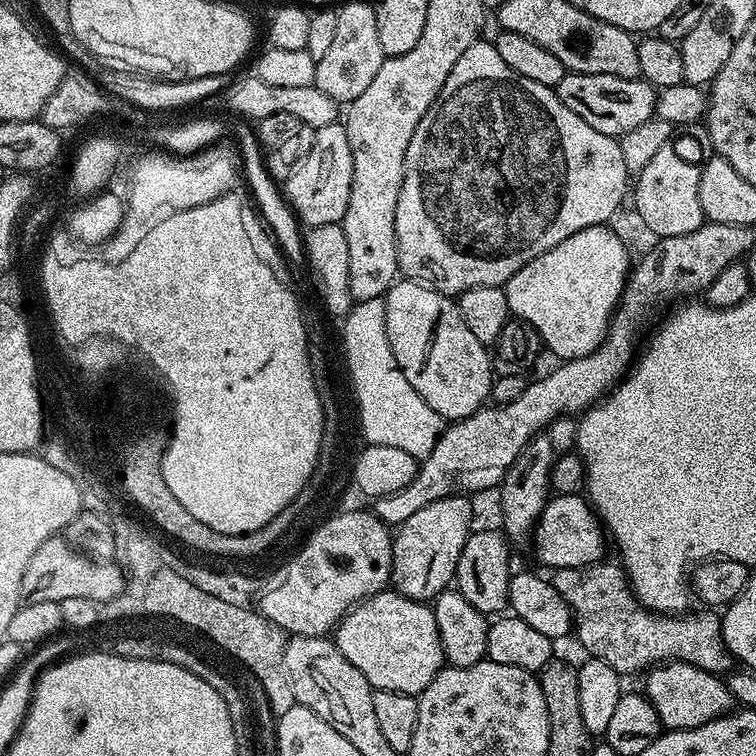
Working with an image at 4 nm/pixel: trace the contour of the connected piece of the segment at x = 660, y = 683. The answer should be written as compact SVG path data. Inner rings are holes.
M669 660L666 664L647 669L644 678L643 695L654 706L665 729L706 726L706 722L727 716L733 711L734 701L727 683L717 673L707 672L693 664Z

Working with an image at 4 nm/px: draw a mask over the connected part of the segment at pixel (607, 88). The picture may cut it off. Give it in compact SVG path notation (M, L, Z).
M568 72L557 84L556 93L572 113L578 114L582 122L590 122L598 134L619 138L656 116L657 89L643 78L627 80L614 74Z

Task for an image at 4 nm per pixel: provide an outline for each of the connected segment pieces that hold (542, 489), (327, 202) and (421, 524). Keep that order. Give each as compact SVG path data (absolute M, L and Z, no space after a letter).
M541 434L527 444L522 454L518 454L518 458L514 458L508 473L504 476L504 482L498 489L500 512L504 515L502 531L513 545L524 544L527 540L529 543L533 539L536 522L550 499L553 459L550 438L546 434Z
M337 122L316 129L310 154L306 154L294 174L290 174L290 178L283 181L282 195L301 225L308 228L330 226L343 221L353 182L354 154L350 154L350 138L343 123Z
M467 495L447 496L438 498L438 502L430 502L417 510L406 522L402 522L392 537L392 579L391 587L400 595L411 600L425 602L435 601L437 596L449 591L450 585L456 578L456 567L462 546L466 542L472 520L472 504Z

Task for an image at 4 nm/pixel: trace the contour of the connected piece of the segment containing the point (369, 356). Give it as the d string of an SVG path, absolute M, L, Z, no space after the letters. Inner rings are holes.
M384 296L356 302L348 315L343 317L342 324L344 324L344 328L342 334L340 334L340 344L348 344L348 351L346 352L350 352L352 372L354 372L358 396L360 396L360 402L362 402L364 424L366 424L368 436L376 442L392 444L392 447L404 450L417 460L428 457L430 451L437 445L437 440L444 431L446 422L436 410L431 410L430 406L426 405L422 396L414 390L414 386L410 385L406 376L402 374L390 345L387 345L387 340L384 340L387 336L386 330L382 330L382 326L386 325Z

